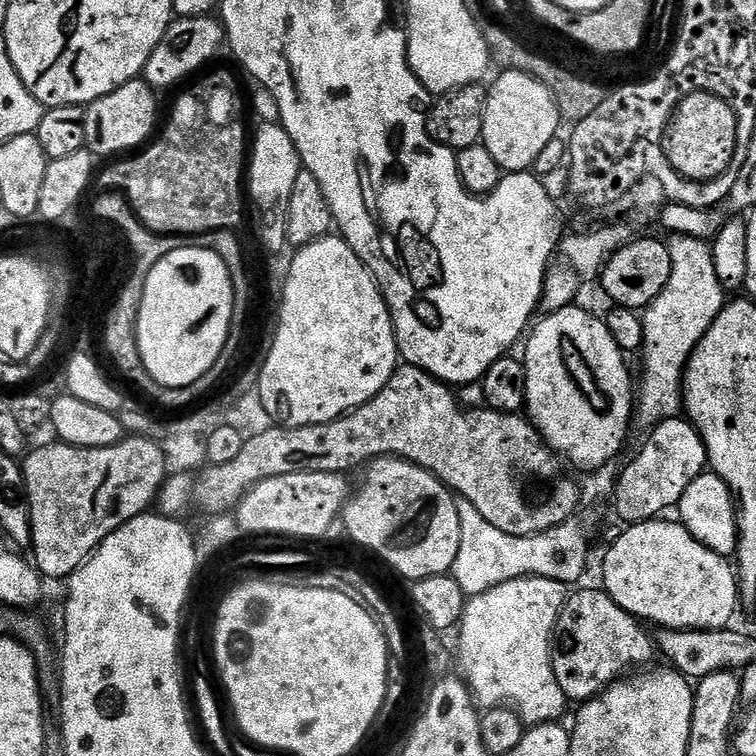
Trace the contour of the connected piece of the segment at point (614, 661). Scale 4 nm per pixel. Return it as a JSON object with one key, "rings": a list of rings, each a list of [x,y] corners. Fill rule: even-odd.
{"rings":[[[599,587],[583,588],[576,590],[581,592],[573,591],[564,601],[564,609],[556,623],[552,654],[558,686],[562,686],[564,695],[572,702],[592,700],[602,695],[629,671],[627,668],[631,664],[636,667],[633,669],[640,670],[651,665],[648,663],[658,656],[653,633],[648,633],[649,629],[641,621],[619,608]]]}

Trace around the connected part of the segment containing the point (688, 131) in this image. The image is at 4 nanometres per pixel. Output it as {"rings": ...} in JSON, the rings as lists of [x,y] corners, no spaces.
{"rings":[[[694,92],[680,103],[665,132],[664,153],[685,180],[710,183],[724,176],[740,141],[737,116],[730,103],[712,93]]]}

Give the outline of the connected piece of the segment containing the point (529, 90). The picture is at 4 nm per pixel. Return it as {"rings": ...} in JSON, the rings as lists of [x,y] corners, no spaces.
{"rings":[[[507,70],[499,74],[501,76],[488,88],[482,143],[505,173],[527,172],[542,150],[557,139],[559,132],[556,131],[562,125],[560,107],[556,105],[552,91],[538,78]]]}

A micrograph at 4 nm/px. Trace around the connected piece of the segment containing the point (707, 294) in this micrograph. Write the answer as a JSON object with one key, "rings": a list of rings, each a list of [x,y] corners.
{"rings":[[[672,236],[667,241],[670,250],[670,282],[658,298],[643,309],[644,381],[638,384],[638,416],[655,426],[662,420],[681,415],[684,406],[684,372],[688,359],[708,333],[716,315],[726,307],[726,293],[714,274],[714,258],[709,241]]]}

